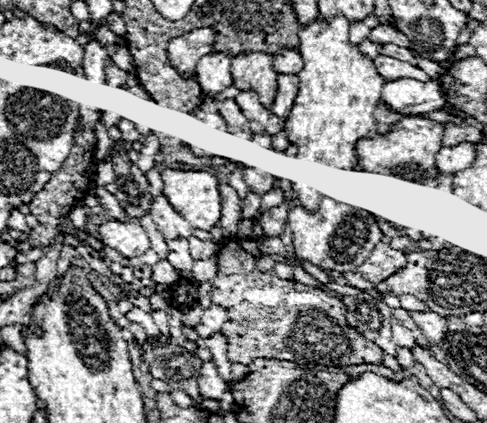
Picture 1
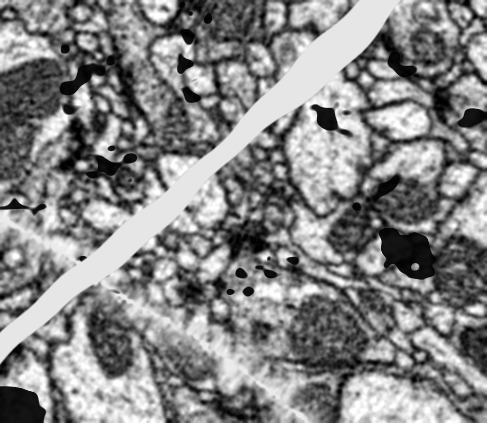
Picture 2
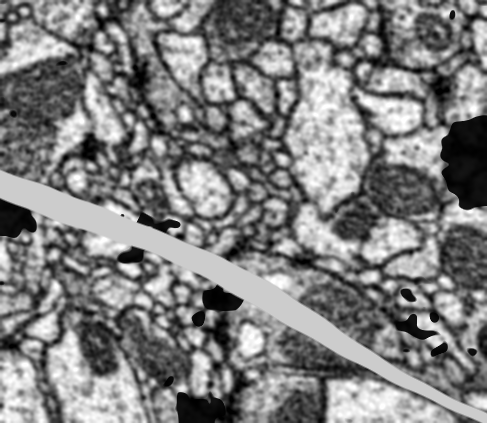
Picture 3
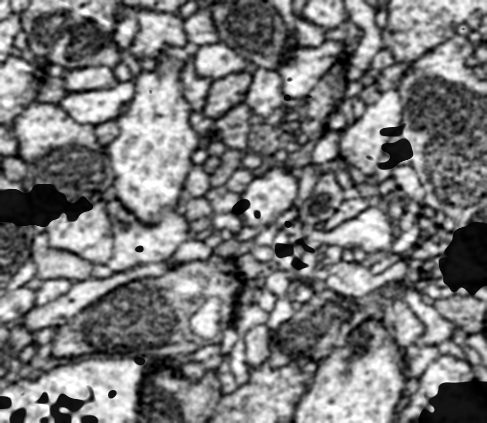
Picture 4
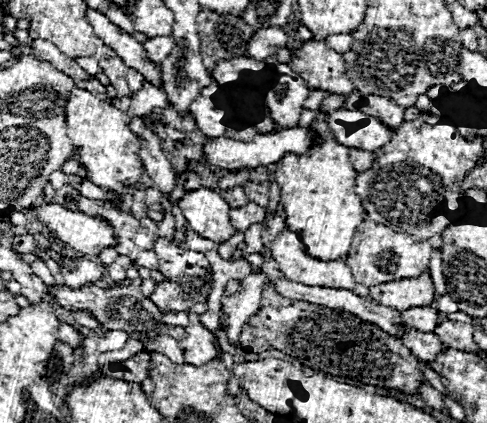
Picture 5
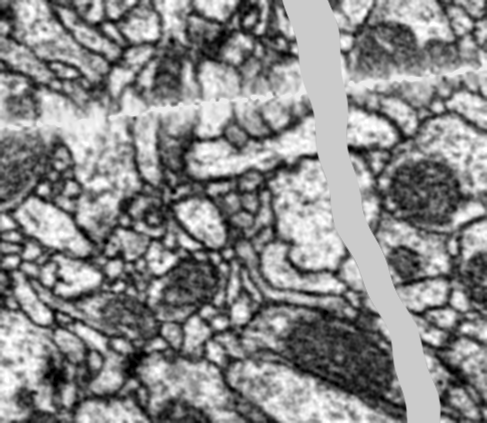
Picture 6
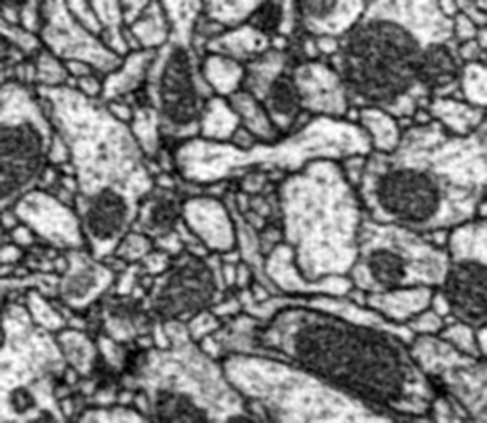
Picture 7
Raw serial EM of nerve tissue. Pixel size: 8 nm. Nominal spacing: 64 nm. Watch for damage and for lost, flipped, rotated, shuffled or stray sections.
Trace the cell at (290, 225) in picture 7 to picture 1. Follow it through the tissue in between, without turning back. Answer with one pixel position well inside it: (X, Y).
(340, 89)

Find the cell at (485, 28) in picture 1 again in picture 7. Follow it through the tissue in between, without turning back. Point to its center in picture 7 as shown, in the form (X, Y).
(478, 87)

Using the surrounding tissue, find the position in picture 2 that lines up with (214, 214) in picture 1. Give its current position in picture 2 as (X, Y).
(219, 208)

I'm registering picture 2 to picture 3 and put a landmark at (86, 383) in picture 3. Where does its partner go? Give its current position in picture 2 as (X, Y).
(101, 389)

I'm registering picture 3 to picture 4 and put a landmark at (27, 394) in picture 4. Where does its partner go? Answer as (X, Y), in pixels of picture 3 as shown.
(428, 421)

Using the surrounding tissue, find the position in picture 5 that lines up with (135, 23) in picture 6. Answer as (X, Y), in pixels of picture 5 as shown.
(145, 22)

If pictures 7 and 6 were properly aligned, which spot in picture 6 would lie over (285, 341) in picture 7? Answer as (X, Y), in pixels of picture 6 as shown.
(280, 343)

